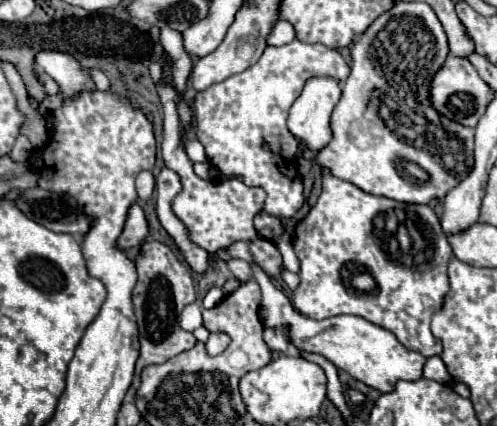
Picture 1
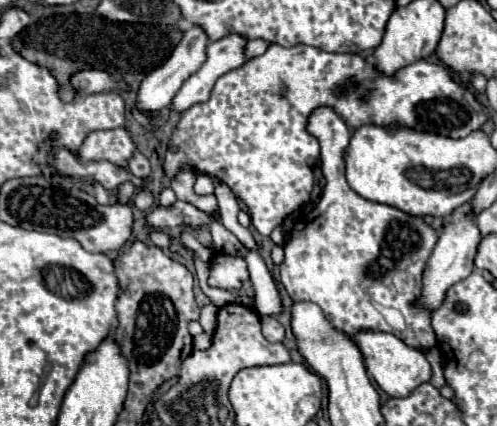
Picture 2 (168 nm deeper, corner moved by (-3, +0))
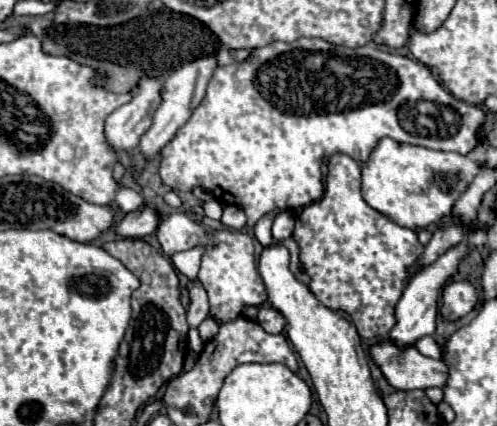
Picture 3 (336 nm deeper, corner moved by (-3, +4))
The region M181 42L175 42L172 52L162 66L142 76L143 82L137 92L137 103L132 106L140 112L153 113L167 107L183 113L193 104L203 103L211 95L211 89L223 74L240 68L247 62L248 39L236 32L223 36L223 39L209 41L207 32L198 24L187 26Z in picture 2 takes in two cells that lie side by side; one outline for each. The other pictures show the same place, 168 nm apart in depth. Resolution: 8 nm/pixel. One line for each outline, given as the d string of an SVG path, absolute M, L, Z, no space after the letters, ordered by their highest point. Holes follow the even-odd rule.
M198 24L189 25L187 28L189 30L183 32L181 42L178 42L178 40L175 42L172 52L167 57L167 61L162 66L158 66L155 70L152 70L149 74L142 76L141 79L143 79L143 82L141 82L139 92L137 92L137 103L133 102L132 104L140 112L153 113L154 111L170 107L173 98L179 92L183 82L191 74L199 70L200 65L207 60L207 45L210 44L207 32L204 31L204 28L199 27Z
M236 32L223 36L223 39L210 41L207 45L207 60L183 82L171 107L183 113L193 104L203 103L210 98L217 79L247 62L247 44L248 39Z

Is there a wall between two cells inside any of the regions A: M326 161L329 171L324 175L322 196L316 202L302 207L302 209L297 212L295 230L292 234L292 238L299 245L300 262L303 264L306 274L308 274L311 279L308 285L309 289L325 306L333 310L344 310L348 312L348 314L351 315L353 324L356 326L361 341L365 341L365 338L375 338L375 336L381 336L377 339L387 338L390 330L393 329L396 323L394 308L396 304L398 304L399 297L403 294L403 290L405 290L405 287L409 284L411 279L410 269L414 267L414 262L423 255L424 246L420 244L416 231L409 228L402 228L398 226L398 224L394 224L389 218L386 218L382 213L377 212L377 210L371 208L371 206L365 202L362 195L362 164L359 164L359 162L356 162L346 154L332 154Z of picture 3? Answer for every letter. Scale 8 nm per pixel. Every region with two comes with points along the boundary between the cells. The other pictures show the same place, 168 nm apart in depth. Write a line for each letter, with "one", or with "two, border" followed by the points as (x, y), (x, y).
A: one

